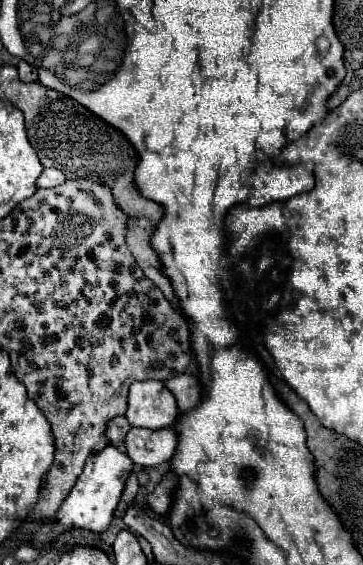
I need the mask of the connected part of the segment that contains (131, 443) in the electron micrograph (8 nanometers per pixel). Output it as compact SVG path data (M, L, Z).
M132 428L126 434L126 454L140 466L158 466L170 462L178 446L178 432L174 428L142 430Z

